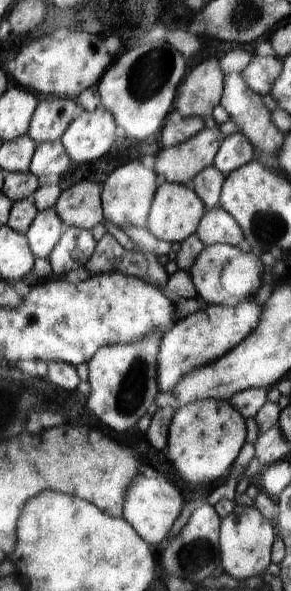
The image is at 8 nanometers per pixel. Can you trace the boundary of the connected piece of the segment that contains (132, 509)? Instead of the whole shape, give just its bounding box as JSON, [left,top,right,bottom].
[124,472,185,544]

